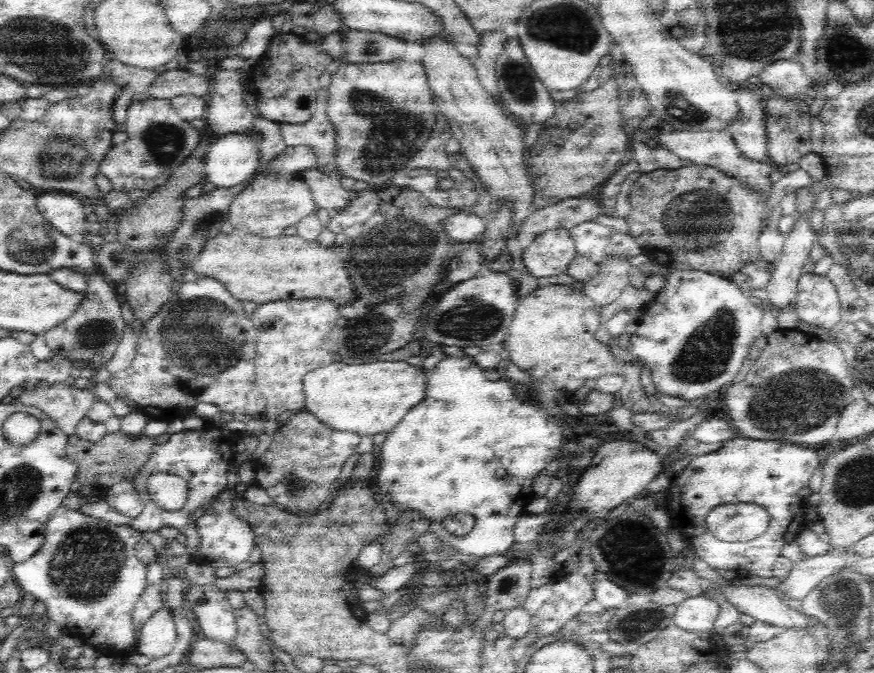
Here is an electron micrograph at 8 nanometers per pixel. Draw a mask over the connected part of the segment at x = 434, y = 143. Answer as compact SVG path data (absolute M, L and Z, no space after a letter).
M438 112L436 124L430 138L425 142L425 145L405 164L404 168L398 170L388 184L399 187L409 187L407 180L409 179L408 172L415 168L438 168L438 170L446 170L451 178L457 183L464 180L464 173L450 167L448 163L448 155L446 152L446 143L453 137L450 125L447 123L445 116Z

